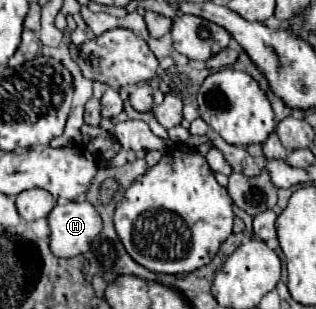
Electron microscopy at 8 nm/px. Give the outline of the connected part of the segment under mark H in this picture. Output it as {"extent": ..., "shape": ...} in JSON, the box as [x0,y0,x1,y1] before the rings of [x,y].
{"extent":[47,202,103,258],"shape":[[[67,202],[65,206],[55,206],[47,220],[51,228],[51,252],[57,258],[85,254],[103,228],[99,212],[89,202]]]}

